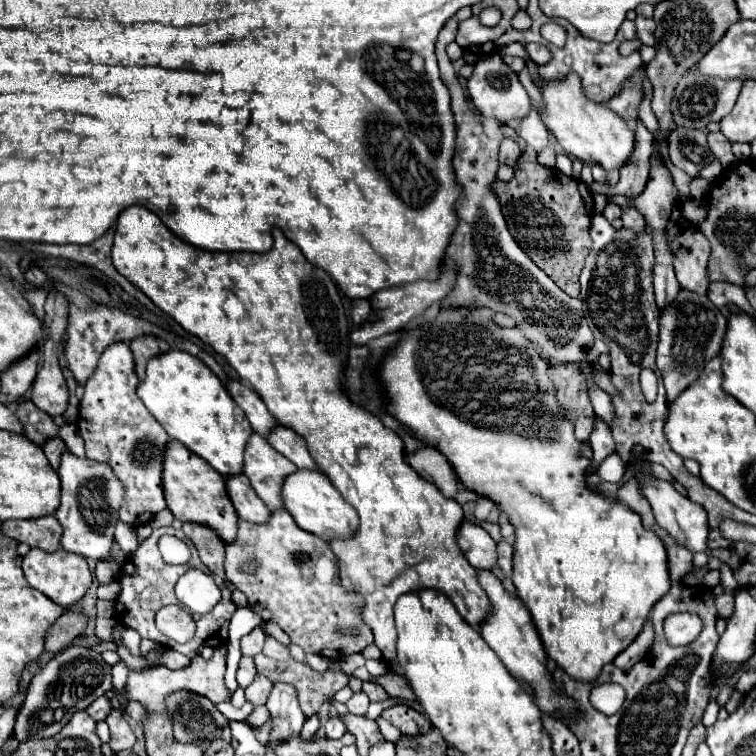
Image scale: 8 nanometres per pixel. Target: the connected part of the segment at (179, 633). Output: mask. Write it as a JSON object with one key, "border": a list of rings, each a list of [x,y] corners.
{"border":[[[167,605],[157,611],[155,617],[157,629],[179,643],[189,643],[195,634],[195,622],[191,613],[181,609],[179,605]]]}

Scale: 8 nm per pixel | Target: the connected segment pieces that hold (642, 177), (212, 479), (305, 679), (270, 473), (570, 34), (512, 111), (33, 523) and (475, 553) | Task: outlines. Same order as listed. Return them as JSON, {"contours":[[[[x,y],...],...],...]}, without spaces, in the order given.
{"contours":[[[[637,121],[635,137],[637,137],[637,147],[633,149],[633,157],[629,159],[629,165],[619,169],[619,173],[621,173],[619,183],[613,187],[608,187],[594,181],[590,187],[592,193],[635,198],[637,193],[641,193],[645,189],[647,179],[649,179],[649,165],[651,165],[649,161],[653,155],[653,135],[647,131],[647,127],[641,121]]],[[[171,441],[165,449],[163,485],[167,507],[175,515],[175,519],[183,523],[199,523],[213,529],[225,545],[237,539],[239,515],[227,495],[225,479],[217,475],[217,471],[211,465],[207,465],[207,461],[203,461],[195,453],[189,453],[189,449],[183,449],[179,441]]],[[[263,653],[255,655],[255,669],[271,683],[291,683],[297,689],[299,707],[307,717],[317,713],[329,697],[349,683],[347,673],[343,671],[329,669],[325,673],[317,673],[305,663],[293,663],[293,659],[273,661]]],[[[253,433],[249,437],[245,449],[245,475],[255,493],[271,511],[285,507],[281,487],[283,481],[295,471],[297,467],[287,457],[277,453],[261,435]]],[[[555,19],[559,25],[563,25],[567,29],[567,43],[563,49],[551,45],[549,51],[551,51],[551,61],[547,65],[541,65],[539,67],[539,75],[543,79],[559,79],[563,75],[567,75],[569,71],[575,71],[581,79],[583,79],[583,91],[585,95],[595,101],[595,103],[605,103],[609,101],[611,97],[619,95],[619,91],[623,89],[623,85],[631,79],[631,75],[643,67],[643,61],[639,55],[631,55],[631,57],[621,57],[617,47],[621,41],[625,39],[633,39],[635,37],[635,23],[633,21],[625,21],[621,25],[621,29],[617,31],[617,37],[615,41],[611,43],[597,43],[595,39],[587,39],[583,37],[573,25],[569,25],[567,21],[563,19]]],[[[485,55],[475,63],[475,71],[471,79],[467,81],[467,91],[469,91],[469,101],[473,103],[473,109],[483,115],[499,121],[501,125],[509,125],[515,119],[523,119],[531,111],[529,95],[519,83],[517,75],[503,63],[501,55]]],[[[53,515],[27,521],[5,521],[1,531],[19,543],[27,543],[29,547],[37,547],[47,553],[57,551],[61,541],[61,525]]],[[[465,521],[459,527],[459,535],[457,535],[459,547],[463,549],[467,561],[481,571],[491,571],[497,565],[497,543],[489,537],[489,533],[475,525]]]]}

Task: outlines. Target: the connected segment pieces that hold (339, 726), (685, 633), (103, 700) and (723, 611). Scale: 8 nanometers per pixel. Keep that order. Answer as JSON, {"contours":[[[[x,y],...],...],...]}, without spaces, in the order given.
{"contours":[[[[331,717],[331,719],[325,723],[325,731],[327,731],[327,737],[329,737],[329,739],[339,739],[339,737],[343,737],[343,733],[345,733],[345,725],[343,725],[343,721],[341,721],[339,717]]],[[[687,613],[667,617],[665,619],[665,635],[671,645],[691,643],[691,617]]],[[[99,697],[95,699],[89,707],[87,707],[87,713],[95,719],[95,721],[105,721],[107,715],[111,713],[111,701],[107,697]]],[[[725,593],[715,597],[715,605],[718,611],[718,616],[730,619],[733,609],[735,609],[733,594]]]]}

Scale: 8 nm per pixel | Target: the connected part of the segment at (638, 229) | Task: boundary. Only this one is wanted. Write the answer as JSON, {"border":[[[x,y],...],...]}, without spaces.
{"border":[[[623,205],[623,213],[621,213],[621,221],[623,227],[633,231],[633,233],[643,233],[645,229],[645,219],[641,217],[641,213],[637,213],[637,209],[633,205]]]}

